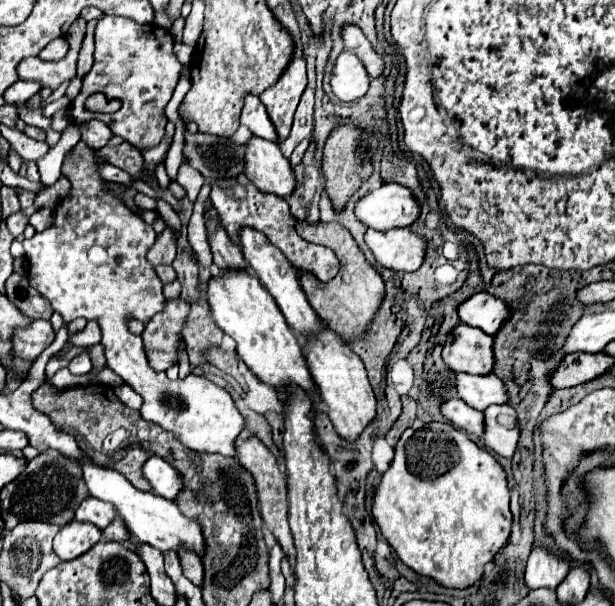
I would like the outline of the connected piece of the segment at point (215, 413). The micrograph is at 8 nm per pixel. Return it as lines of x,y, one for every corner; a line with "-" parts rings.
78,142
74,148
72,158
64,160
62,174
70,178
72,190
54,210
54,224
44,232
26,238
24,250
28,258
28,280
30,284
52,304
56,312
62,314
64,322
72,322
74,318
84,316
86,320
98,320
102,328
102,344
106,348
106,364
112,368
126,384
130,384
142,398
140,414
144,420
162,426
164,430
172,432
184,446
198,450
198,452
220,452
222,456
236,456
234,440
240,434
244,420
234,406
234,400
224,388
218,388
204,376
188,374
184,380
170,380
166,372
156,372
144,354
140,336
134,336
128,326
126,318
134,316
147,325
152,317
161,312
166,306
166,298
162,294
162,282
156,276
154,268
146,260
146,252
152,248
156,232
150,224
146,224
140,216
132,216
132,212
110,192
104,190
104,180
98,174
96,158
92,150

